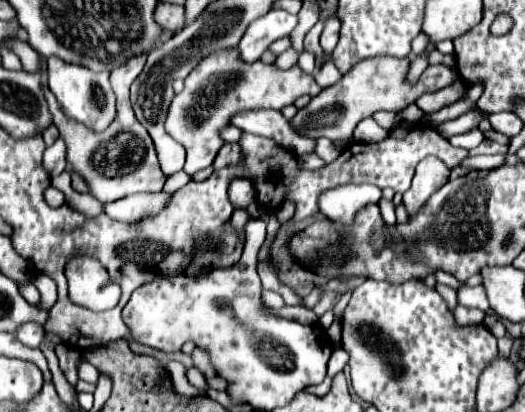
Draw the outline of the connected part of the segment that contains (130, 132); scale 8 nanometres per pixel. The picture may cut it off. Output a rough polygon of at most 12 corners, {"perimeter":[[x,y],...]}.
{"perimeter":[[147,56],[111,72],[117,118],[107,132],[67,124],[43,78],[67,164],[99,202],[161,192],[129,86]]}

